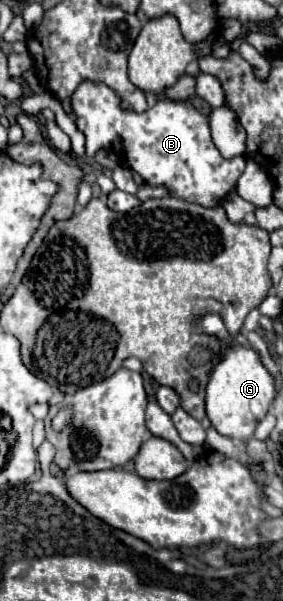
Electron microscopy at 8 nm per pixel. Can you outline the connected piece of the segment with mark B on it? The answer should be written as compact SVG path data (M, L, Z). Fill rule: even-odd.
M83 81L71 95L71 111L75 113L75 125L85 135L85 153L91 157L99 149L113 149L115 141L121 139L123 155L127 161L127 167L137 171L147 185L151 187L165 187L171 197L179 197L187 203L197 203L203 207L217 207L223 203L223 199L235 189L237 179L241 177L245 169L245 157L233 157L225 159L213 145L209 135L209 121L207 117L197 111L189 101L175 101L169 97L159 99L153 107L149 107L143 113L137 113L133 109L121 107L121 97L107 87L105 83L97 81Z

